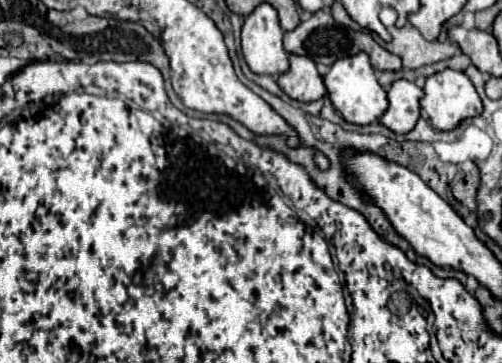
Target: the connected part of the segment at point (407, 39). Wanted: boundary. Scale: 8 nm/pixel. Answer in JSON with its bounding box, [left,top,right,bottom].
[377,24,457,68]

